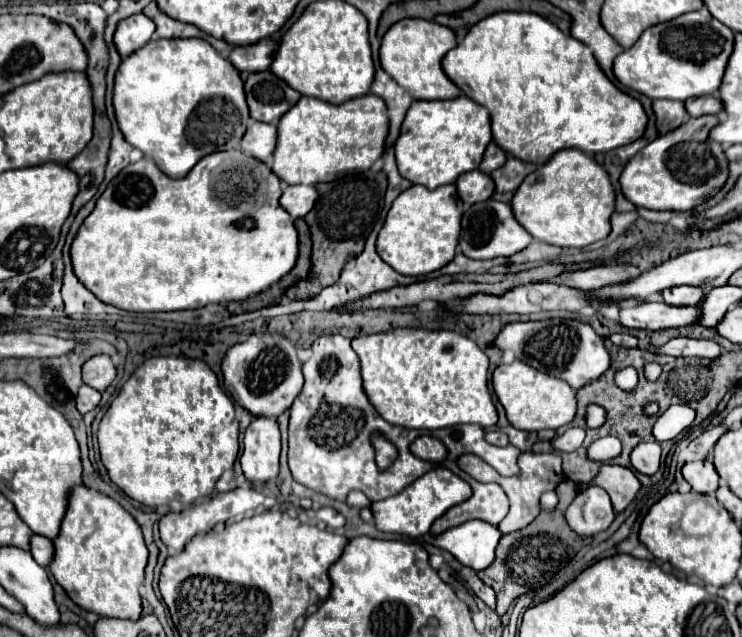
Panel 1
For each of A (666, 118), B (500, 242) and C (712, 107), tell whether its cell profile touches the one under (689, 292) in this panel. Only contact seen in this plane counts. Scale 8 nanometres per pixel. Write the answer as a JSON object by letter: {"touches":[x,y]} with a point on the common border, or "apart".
{"A":"apart","B":"apart","C":"apart"}

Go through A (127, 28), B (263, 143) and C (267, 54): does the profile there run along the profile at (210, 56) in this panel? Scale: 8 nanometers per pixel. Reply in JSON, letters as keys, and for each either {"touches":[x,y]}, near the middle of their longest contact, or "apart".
{"A":{"touches":[138,49]},"B":{"touches":[244,132]},"C":{"touches":[233,66]}}

